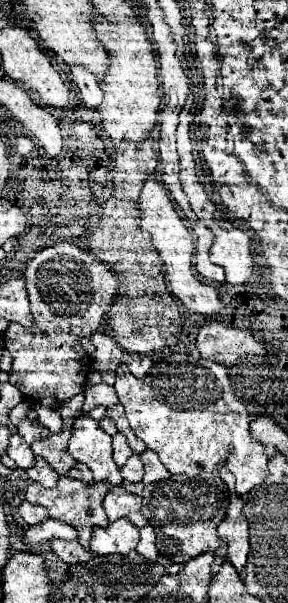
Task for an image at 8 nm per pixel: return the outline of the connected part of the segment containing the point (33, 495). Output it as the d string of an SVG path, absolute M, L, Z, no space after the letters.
M61 476L57 480L57 486L47 490L43 488L41 484L37 482L31 482L27 486L27 500L33 502L33 504L43 504L49 508L51 512L51 518L55 520L61 520L65 524L71 524L75 530L77 530L77 540L89 548L89 540L91 540L91 532L93 532L93 526L105 526L109 524L107 522L107 516L105 516L105 510L101 506L105 494L111 490L109 484L101 482L101 484L93 484L93 486L87 486L79 480L73 480L73 478L67 478L67 476Z

